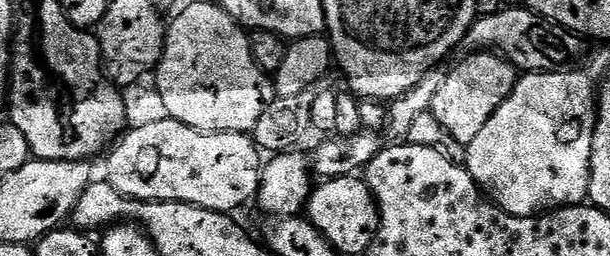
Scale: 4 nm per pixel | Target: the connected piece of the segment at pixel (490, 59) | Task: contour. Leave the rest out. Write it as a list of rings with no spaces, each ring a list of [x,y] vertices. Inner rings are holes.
[[[478,50],[466,54],[462,61],[449,73],[442,77],[440,90],[436,90],[436,98],[432,98],[430,111],[436,114],[440,126],[456,138],[456,142],[468,145],[484,126],[488,126],[488,118],[500,110],[500,106],[514,93],[514,85],[520,76],[513,64],[501,54],[490,50]]]

